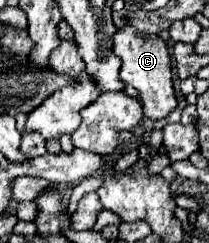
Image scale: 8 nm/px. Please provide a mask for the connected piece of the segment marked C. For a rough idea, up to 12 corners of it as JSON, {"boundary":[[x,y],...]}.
{"boundary":[[117,30],[121,82],[133,86],[145,118],[177,108],[171,56],[159,36]]}

